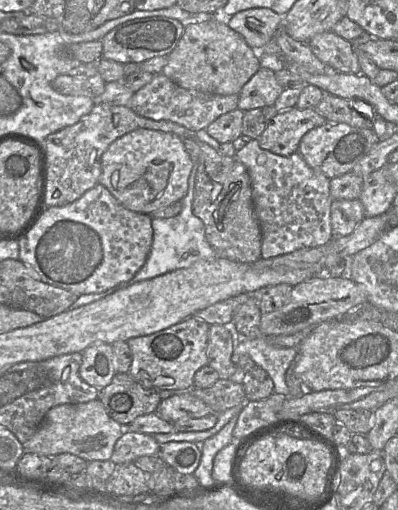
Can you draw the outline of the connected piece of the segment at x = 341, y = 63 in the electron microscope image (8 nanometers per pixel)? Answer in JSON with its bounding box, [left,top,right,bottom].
[308,31,362,75]

